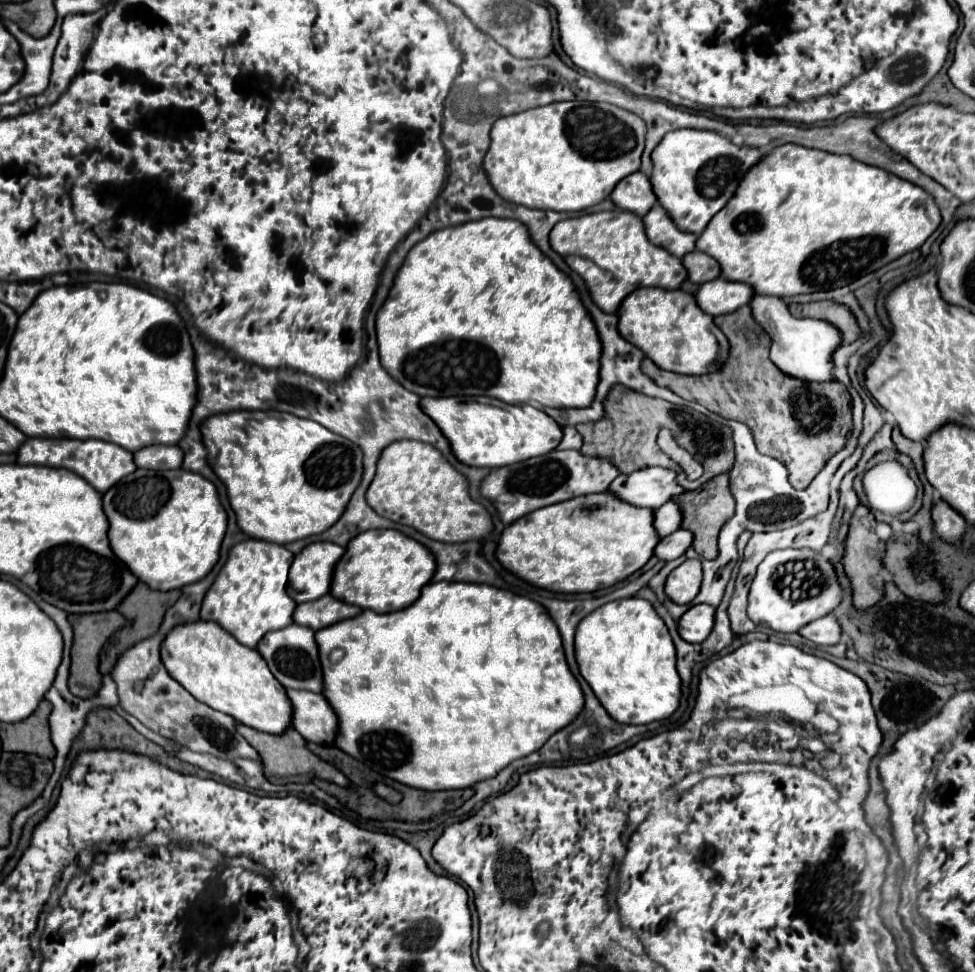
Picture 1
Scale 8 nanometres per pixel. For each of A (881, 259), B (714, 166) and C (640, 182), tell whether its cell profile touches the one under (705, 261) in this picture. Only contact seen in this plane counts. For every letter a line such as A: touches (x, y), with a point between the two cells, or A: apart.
A: touches (712, 258)
B: apart
C: apart

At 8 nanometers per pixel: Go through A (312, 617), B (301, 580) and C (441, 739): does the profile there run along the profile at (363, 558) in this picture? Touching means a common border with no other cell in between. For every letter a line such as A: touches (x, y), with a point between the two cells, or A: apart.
A: touches (346, 602)
B: touches (335, 568)
C: touches (400, 609)

